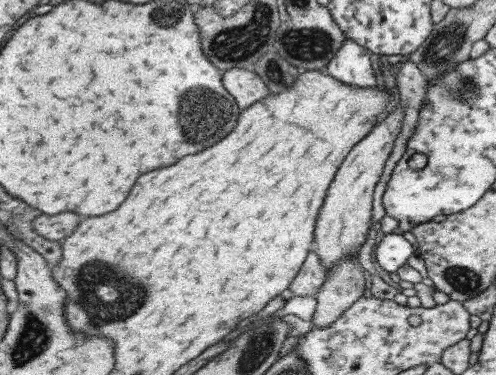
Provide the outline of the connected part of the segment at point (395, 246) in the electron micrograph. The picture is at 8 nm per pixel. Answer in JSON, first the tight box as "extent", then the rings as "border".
{"extent":[376,233,415,272],"border":[[[388,233],[376,248],[376,262],[386,272],[396,272],[408,262],[408,258],[415,254],[414,245],[404,239],[403,235]]]}

